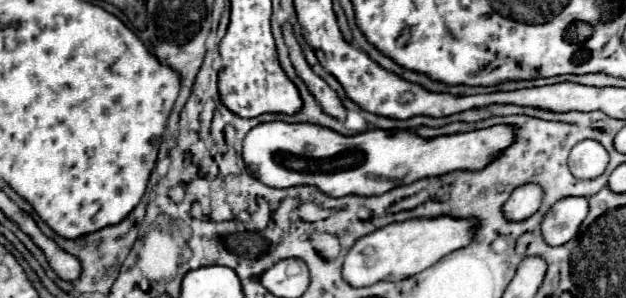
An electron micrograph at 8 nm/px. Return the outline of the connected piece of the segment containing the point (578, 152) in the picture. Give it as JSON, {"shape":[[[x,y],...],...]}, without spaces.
{"shape":[[[580,141],[570,151],[570,173],[578,179],[594,179],[600,177],[608,165],[608,153],[598,141]]]}

